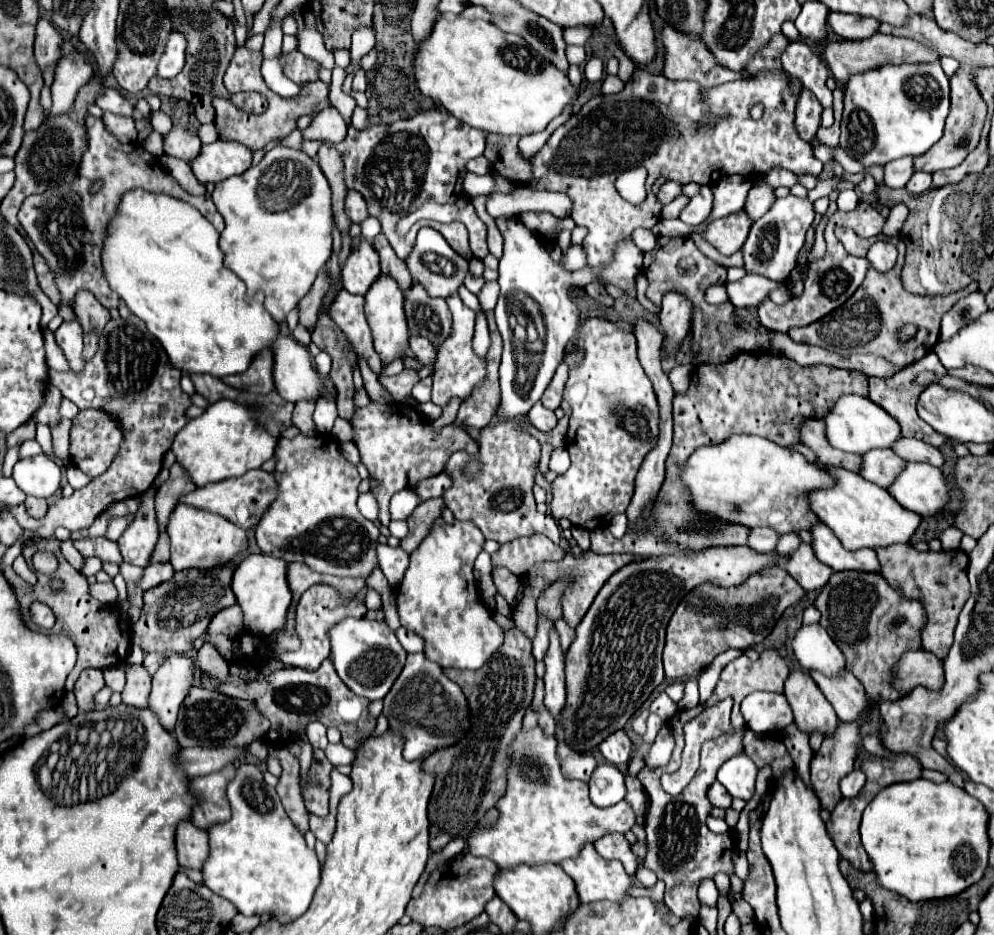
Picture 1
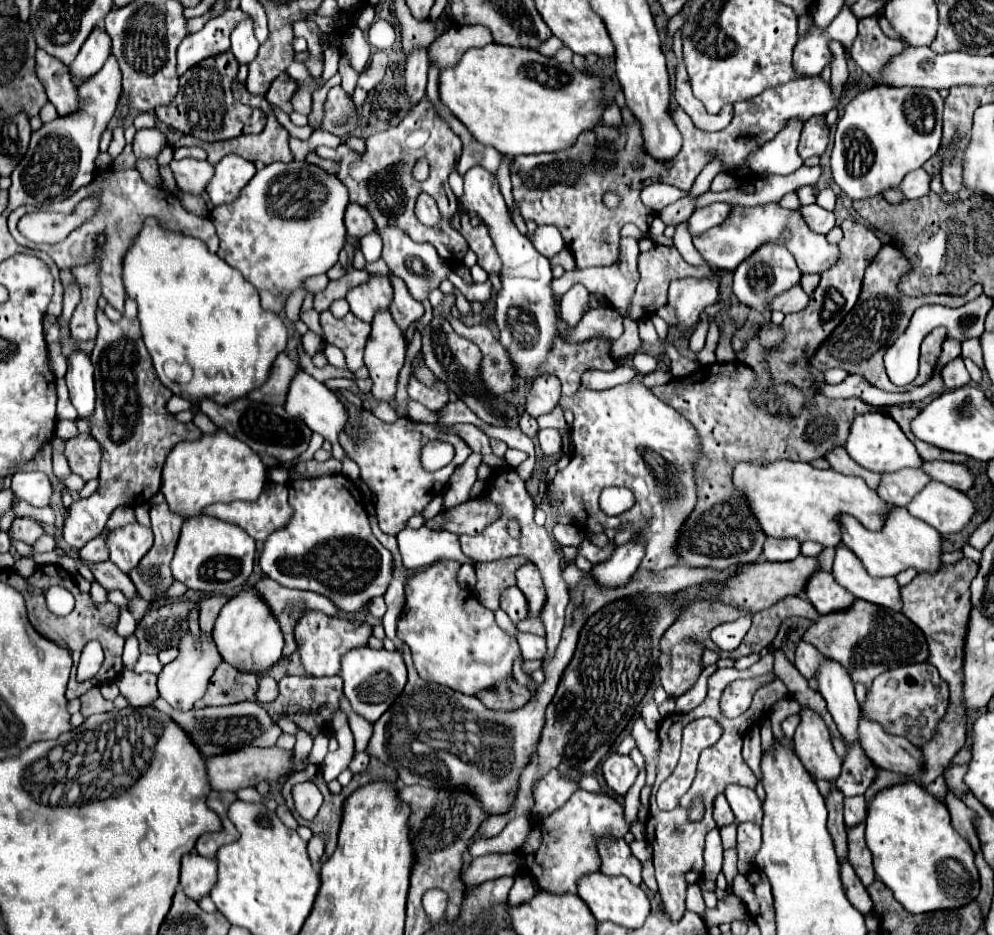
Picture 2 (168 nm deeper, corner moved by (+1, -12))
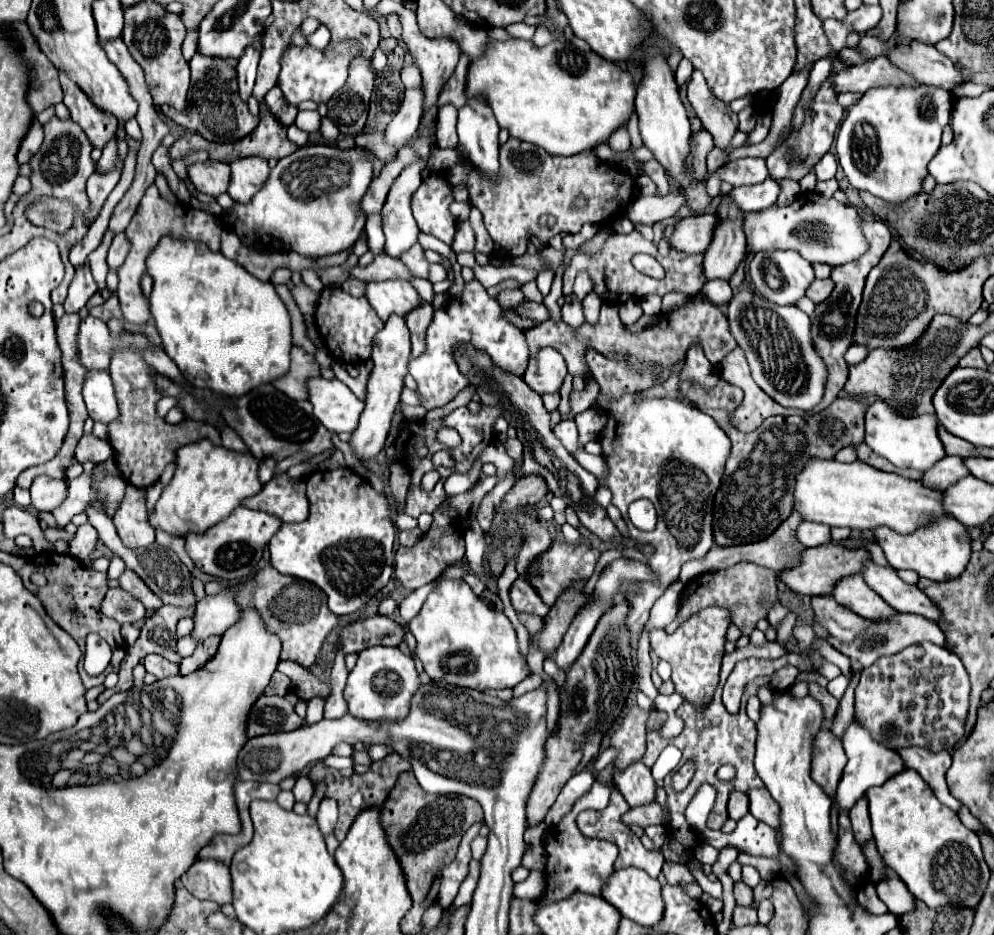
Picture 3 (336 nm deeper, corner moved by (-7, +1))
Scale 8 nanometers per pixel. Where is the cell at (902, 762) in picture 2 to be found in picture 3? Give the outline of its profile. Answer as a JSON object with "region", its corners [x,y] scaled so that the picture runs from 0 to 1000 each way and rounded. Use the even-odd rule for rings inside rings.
{"region":[[[915,798],[915,800],[903,800],[903,806],[909,813],[909,819],[922,824],[950,862],[958,864],[960,868],[964,866],[966,858],[960,856],[960,851],[956,851],[956,845],[954,845],[952,832],[950,832],[952,824],[956,821],[956,815],[958,815],[956,804],[952,804],[952,802],[936,804],[934,800]]]}

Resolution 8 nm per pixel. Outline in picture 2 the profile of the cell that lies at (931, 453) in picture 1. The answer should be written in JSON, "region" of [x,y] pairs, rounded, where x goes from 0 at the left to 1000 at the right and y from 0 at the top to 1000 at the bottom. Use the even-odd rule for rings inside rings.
{"region":[[[932,493],[928,497],[928,502],[932,506],[936,506],[936,510],[940,514],[952,517],[954,521],[960,521],[964,525],[974,525],[980,521],[980,508],[972,497],[966,495],[948,495],[948,493]]]}

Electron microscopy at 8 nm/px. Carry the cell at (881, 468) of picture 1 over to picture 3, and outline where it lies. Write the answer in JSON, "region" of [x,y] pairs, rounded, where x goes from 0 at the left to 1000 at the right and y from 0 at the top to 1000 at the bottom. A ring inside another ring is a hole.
{"region":[[[950,488],[936,503],[932,503],[924,516],[934,520],[934,522],[940,522],[940,524],[950,524],[950,522],[954,522],[956,518],[960,518],[962,513],[966,513],[968,509],[974,509],[974,507],[976,505],[970,498],[968,490]]]}

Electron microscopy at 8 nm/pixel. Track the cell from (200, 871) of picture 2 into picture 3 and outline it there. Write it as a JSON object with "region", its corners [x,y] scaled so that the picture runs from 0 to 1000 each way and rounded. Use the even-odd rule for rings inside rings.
{"region":[[[197,920],[181,941],[189,954],[201,963],[215,963],[221,969],[233,965],[231,933],[221,920]]]}

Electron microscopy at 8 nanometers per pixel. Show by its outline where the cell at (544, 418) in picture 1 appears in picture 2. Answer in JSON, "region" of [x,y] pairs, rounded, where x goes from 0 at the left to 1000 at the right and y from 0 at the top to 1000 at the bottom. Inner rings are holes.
{"region":[[[543,459],[541,474],[547,487],[561,487],[565,482],[565,470],[561,459]]]}

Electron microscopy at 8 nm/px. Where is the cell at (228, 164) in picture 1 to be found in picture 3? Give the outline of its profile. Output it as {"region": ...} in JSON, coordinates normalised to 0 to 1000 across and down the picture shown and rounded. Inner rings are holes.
{"region":[[[260,167],[237,169],[231,173],[231,180],[233,188],[229,197],[229,207],[237,216],[252,216],[252,212],[256,210],[256,205],[260,205],[260,201],[264,201],[272,184],[270,173]]]}

